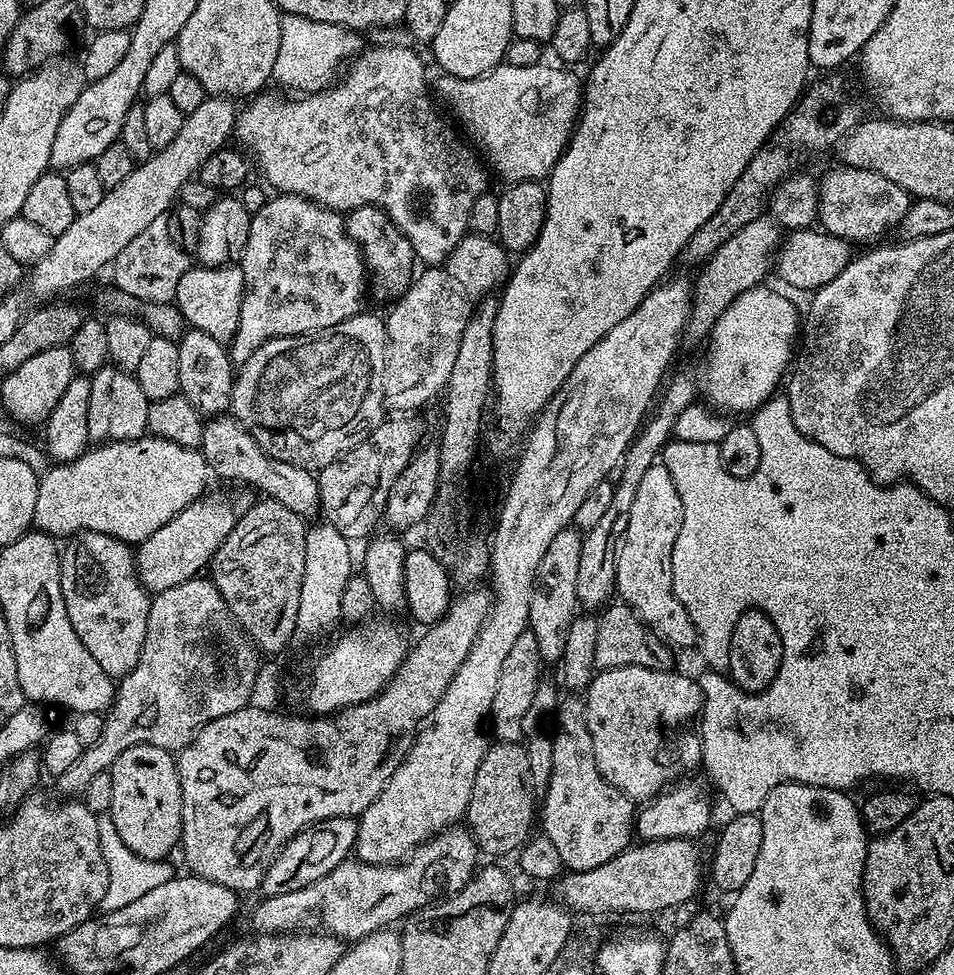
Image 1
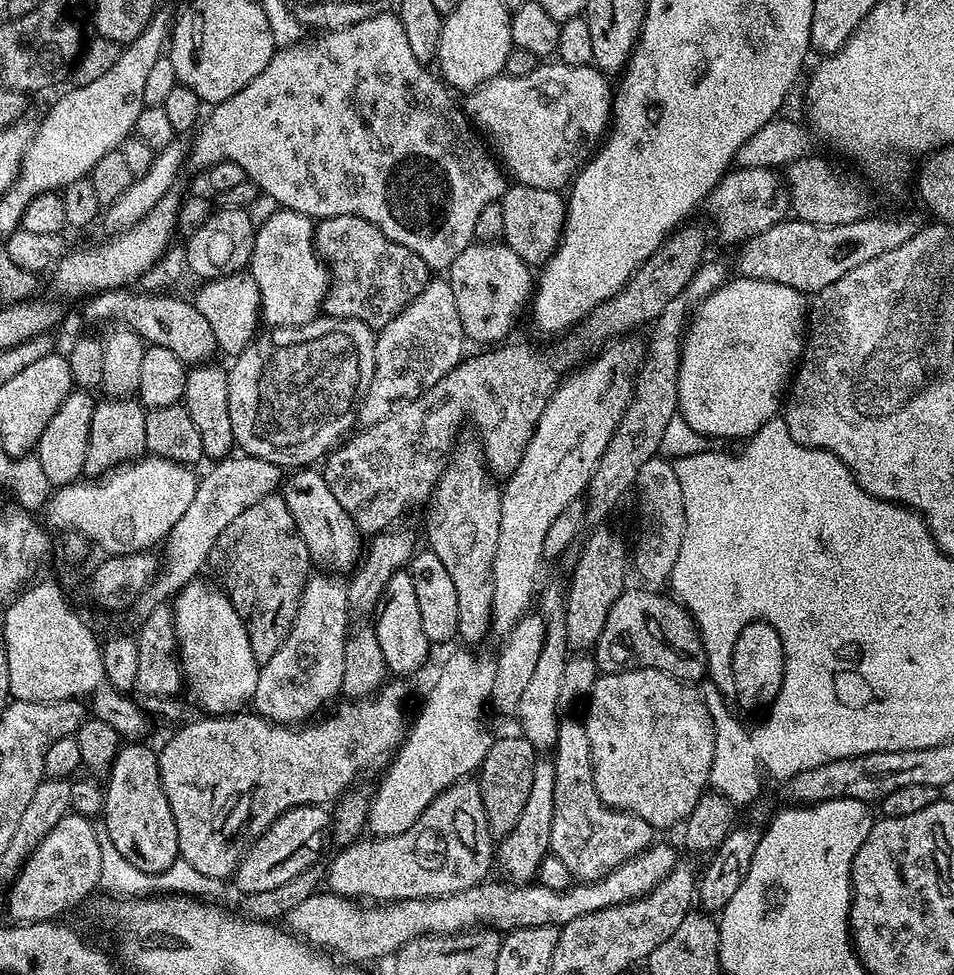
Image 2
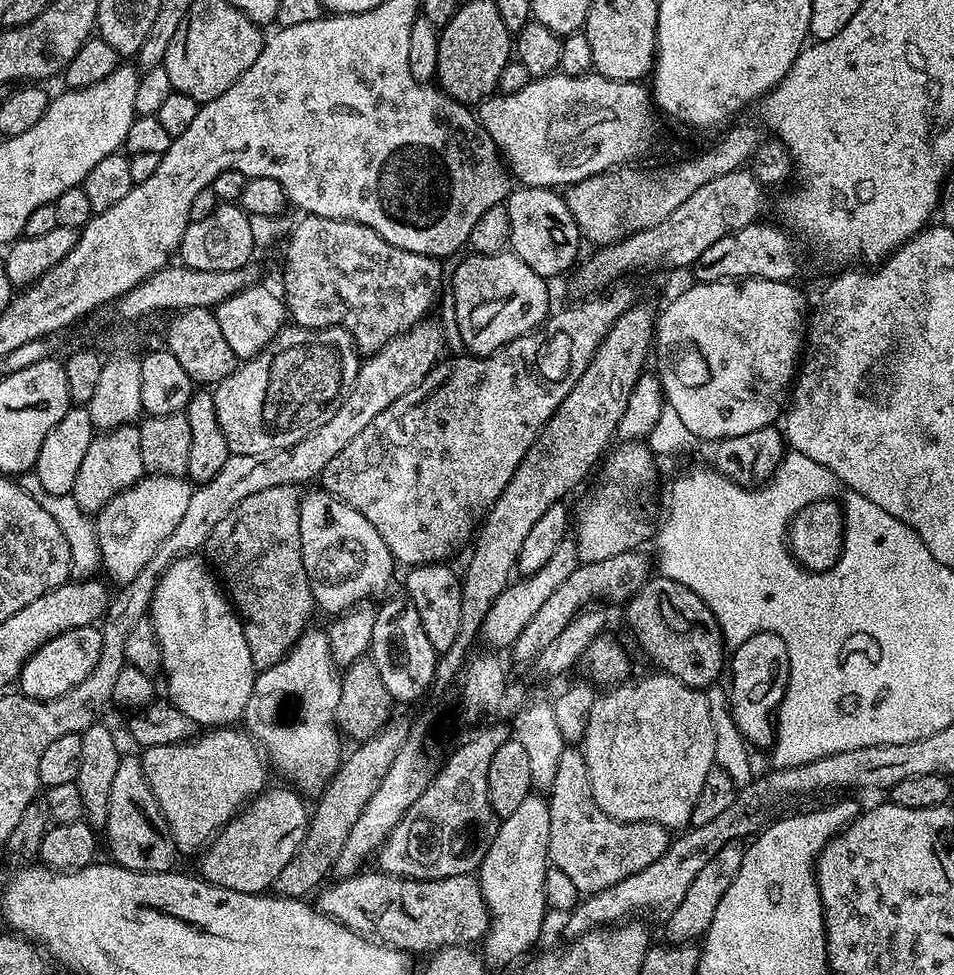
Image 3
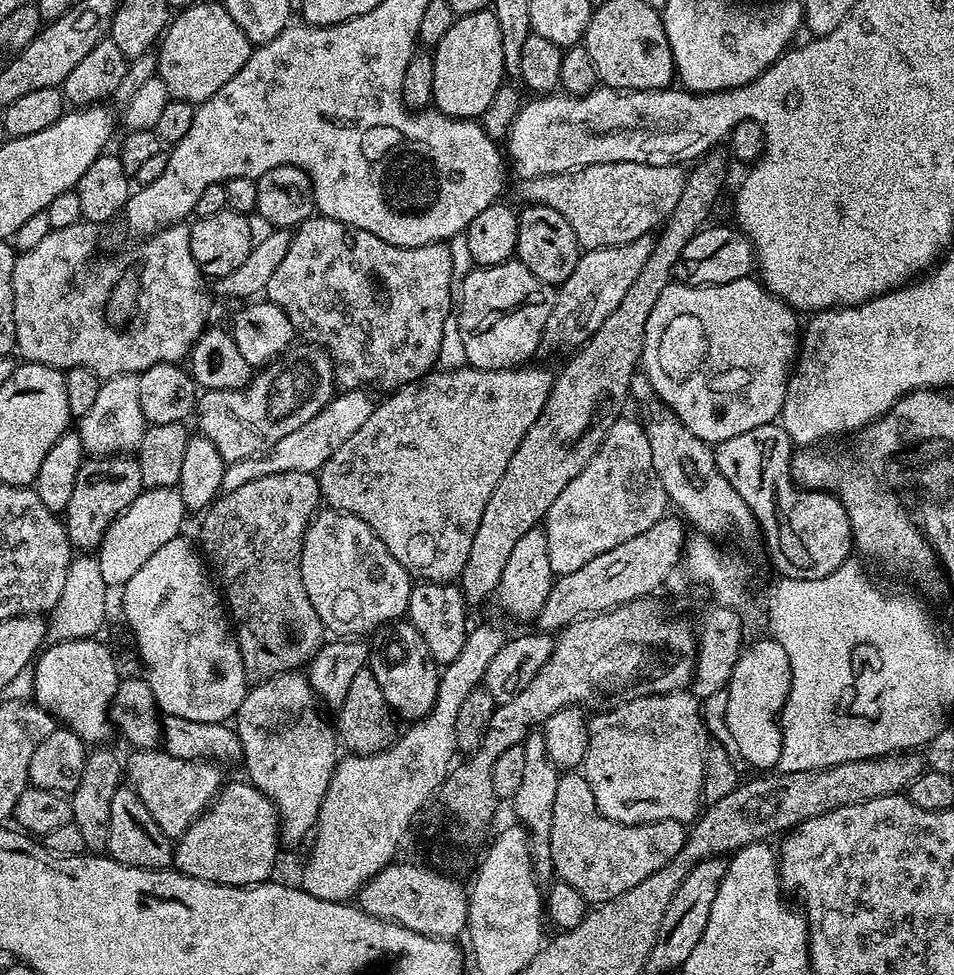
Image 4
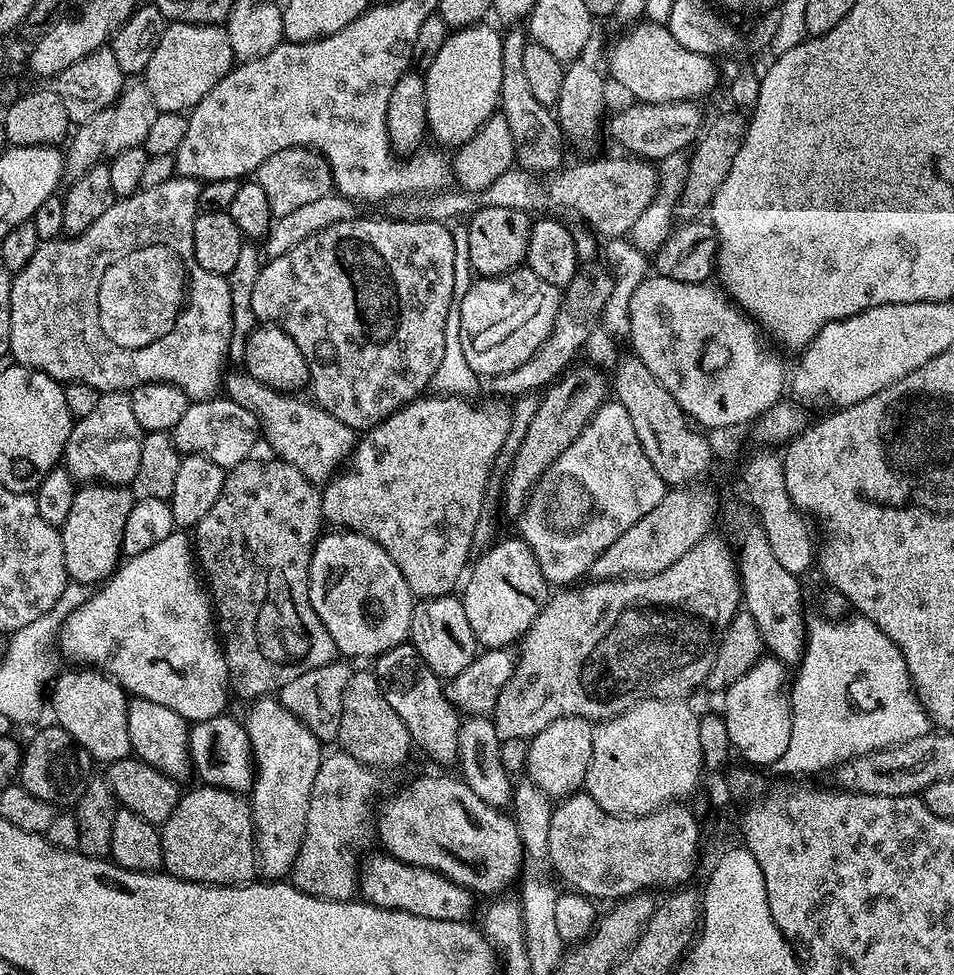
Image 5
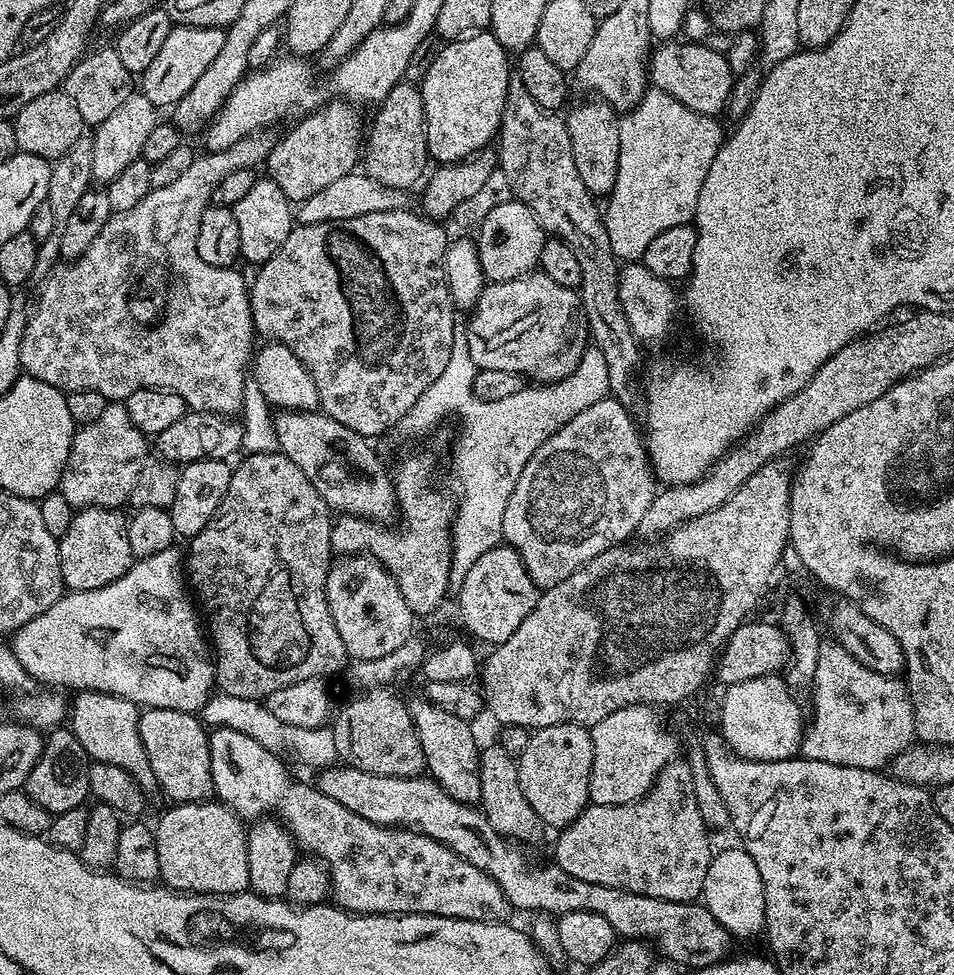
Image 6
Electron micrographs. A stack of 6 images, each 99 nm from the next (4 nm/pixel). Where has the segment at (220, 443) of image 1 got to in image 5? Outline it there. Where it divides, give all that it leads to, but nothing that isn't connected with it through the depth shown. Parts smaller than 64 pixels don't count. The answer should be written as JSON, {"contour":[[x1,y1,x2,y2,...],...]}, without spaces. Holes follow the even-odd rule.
{"contour":[[328,530,321,535,314,546,314,554,310,560,308,575,310,590,310,606,314,606,314,614,322,618,322,626,334,638,334,646,341,657,369,656,375,658,386,650,394,650,394,646,405,643,412,634,412,615,417,601,412,595,410,586,406,586,406,578,402,578,402,570,394,566,394,558,378,546,370,538,357,532,347,530]]}

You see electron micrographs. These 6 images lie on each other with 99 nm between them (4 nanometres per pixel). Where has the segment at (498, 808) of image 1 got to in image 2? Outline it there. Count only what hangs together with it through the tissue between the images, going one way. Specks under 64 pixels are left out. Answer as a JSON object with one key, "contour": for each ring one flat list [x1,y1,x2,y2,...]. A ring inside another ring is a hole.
{"contour":[[519,734,493,739,486,758,478,769,478,783,482,794,482,806,486,810,489,830,493,837,503,838,525,809,526,798,529,797,530,786,533,783,533,771,538,757,537,749,529,740]]}

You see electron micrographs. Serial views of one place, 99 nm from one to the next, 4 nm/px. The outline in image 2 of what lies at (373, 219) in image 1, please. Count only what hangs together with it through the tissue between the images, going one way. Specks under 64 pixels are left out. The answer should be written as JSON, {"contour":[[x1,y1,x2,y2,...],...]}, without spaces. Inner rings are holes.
{"contour":[[350,214,316,224,316,251,328,266,330,283,324,293,325,316,357,320,373,330,386,327,428,285,430,270,414,250,386,238,378,226]]}

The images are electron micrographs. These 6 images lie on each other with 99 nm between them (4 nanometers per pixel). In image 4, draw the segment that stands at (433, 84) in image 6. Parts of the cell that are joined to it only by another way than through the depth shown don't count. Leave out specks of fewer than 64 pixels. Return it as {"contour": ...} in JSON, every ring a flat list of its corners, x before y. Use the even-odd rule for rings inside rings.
{"contour":[[490,10,456,16,453,25,434,47,432,61,432,104,435,111,459,120,476,120,483,117,486,106,494,102,494,94,506,80,498,18]]}

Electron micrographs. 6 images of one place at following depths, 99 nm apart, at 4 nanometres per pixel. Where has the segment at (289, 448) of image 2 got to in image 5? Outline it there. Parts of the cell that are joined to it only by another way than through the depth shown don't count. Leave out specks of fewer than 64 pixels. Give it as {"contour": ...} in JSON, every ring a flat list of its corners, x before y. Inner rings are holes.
{"contour":[[213,398,189,403,186,414,182,414,178,426,172,428,170,435,174,446,184,456,205,456,227,470,255,453,252,451,256,448,256,440,258,444,261,430,260,421,250,410,227,398]]}

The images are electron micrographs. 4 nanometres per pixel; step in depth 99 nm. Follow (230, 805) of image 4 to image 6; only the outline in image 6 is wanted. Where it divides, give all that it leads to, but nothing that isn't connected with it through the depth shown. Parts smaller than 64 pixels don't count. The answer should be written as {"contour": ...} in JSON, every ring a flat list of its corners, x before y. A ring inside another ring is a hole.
{"contour":[[215,799,168,807,172,808,166,809,154,824,160,880,177,892,201,892,207,896,234,896,249,891,245,821]]}

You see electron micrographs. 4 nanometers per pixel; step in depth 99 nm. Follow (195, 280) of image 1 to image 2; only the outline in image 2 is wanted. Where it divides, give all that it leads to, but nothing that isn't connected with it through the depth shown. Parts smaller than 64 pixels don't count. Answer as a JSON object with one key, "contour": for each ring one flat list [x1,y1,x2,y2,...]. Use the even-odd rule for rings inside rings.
{"contour":[[245,270,229,276,220,276,199,286,201,288,196,292,194,303,202,318,206,318,206,322,210,322,210,327,214,330,217,349,221,353,225,352,228,358,239,356,256,339,262,324,258,282,254,282,251,271]]}

